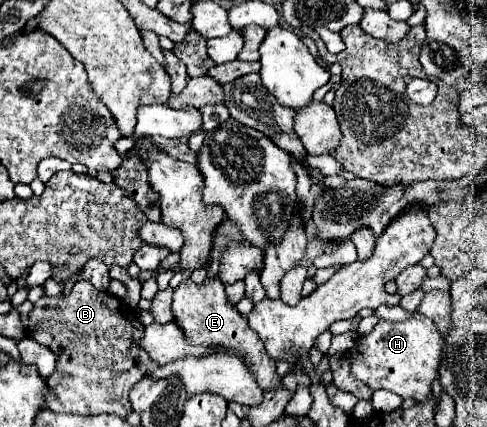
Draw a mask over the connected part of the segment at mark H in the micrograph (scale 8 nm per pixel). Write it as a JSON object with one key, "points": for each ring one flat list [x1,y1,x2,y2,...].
{"points":[[414,311,408,319,396,323,380,319,366,337,358,337,354,349,348,351,348,359,352,361,352,375,374,391,386,389,402,399,410,397,418,403,426,403,432,395,432,383,438,379,444,345,446,341,438,327,428,317]]}

